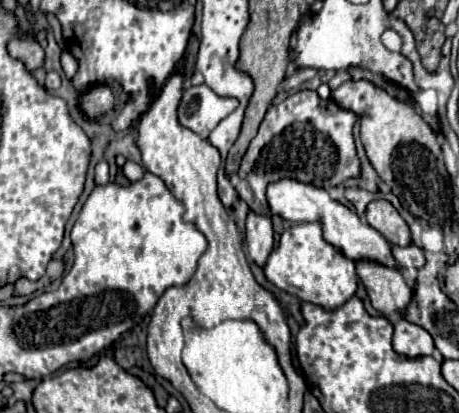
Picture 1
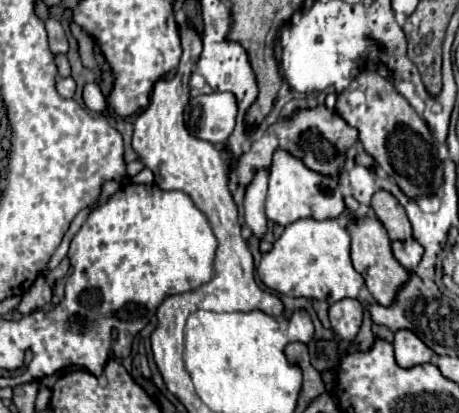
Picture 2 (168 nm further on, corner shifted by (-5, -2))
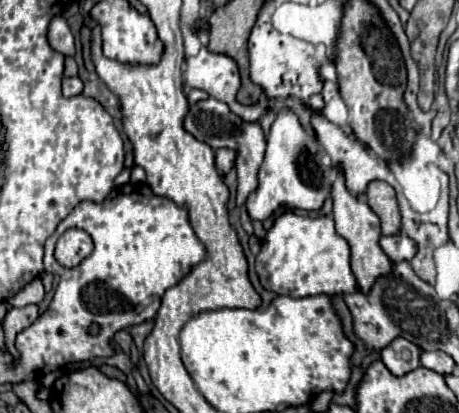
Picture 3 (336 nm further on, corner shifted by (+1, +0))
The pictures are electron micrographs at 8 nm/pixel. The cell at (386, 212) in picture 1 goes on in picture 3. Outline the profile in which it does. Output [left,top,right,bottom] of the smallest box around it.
[368,182,400,236]

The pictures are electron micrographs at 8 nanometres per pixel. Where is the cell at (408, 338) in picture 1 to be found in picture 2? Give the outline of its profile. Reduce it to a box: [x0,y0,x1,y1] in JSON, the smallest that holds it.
[392,330,436,368]

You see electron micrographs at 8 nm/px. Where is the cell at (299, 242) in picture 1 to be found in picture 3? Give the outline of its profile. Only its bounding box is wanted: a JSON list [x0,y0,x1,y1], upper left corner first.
[256,212,356,298]

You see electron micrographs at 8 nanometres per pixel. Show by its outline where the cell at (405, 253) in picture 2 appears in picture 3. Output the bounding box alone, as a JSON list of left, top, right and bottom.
[380,232,416,262]

